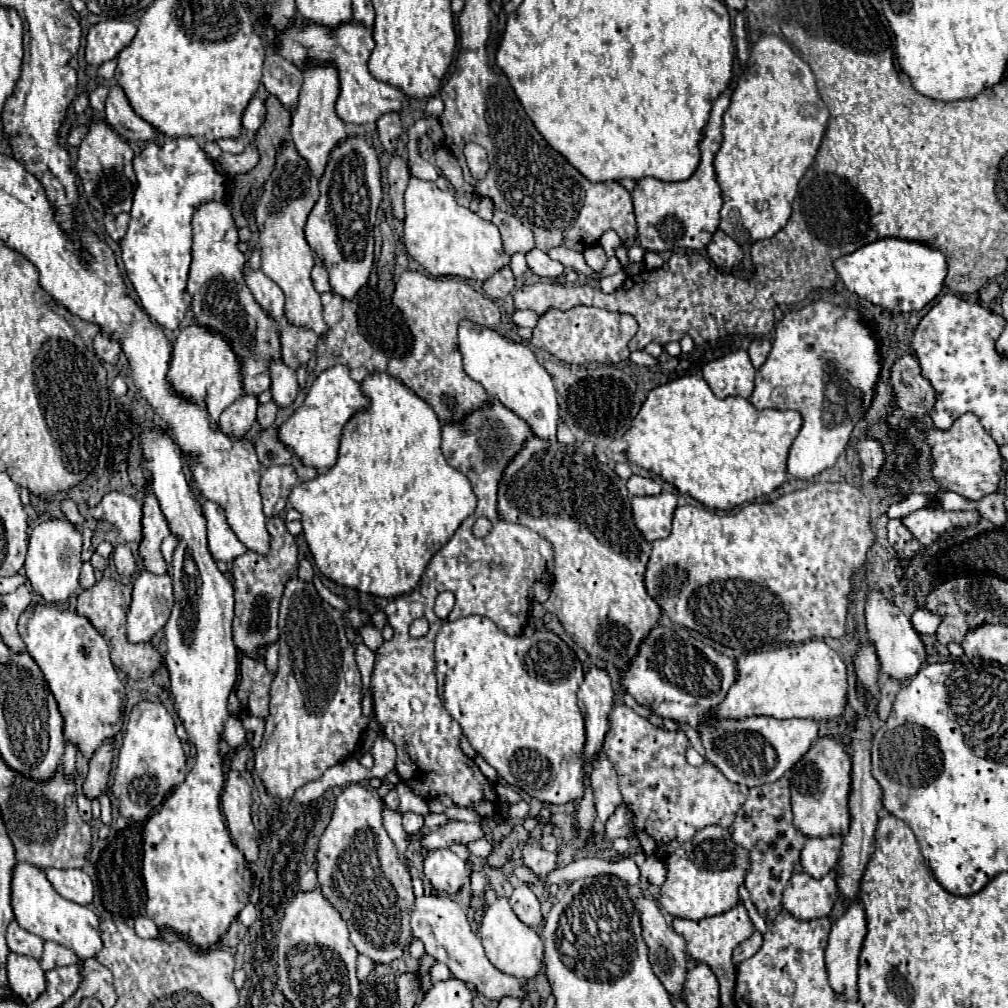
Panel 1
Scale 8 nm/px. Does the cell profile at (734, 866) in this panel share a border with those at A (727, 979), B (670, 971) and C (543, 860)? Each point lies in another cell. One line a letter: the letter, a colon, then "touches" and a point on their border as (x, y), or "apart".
A: touches (708, 916)
B: touches (659, 906)
C: apart

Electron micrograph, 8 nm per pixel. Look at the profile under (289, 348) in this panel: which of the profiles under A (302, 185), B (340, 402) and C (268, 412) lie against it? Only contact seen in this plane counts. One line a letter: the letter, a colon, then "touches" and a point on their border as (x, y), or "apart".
A: touches (303, 326)
B: apart
C: apart

